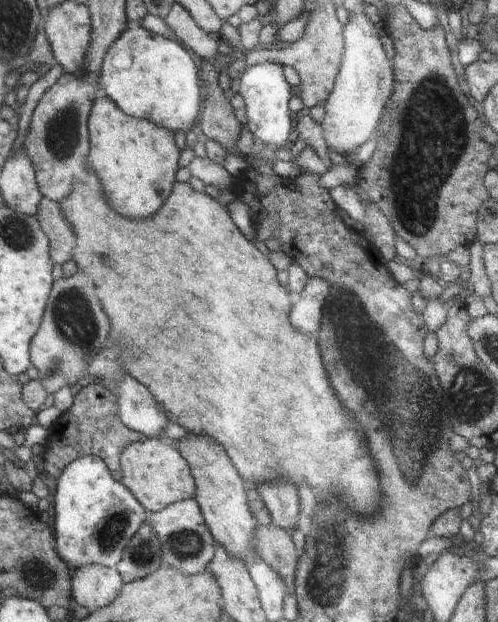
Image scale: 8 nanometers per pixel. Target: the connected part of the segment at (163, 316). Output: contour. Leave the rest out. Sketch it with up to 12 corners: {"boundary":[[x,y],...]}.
{"boundary":[[99,178],[60,204],[192,469],[249,562],[247,488],[383,500],[317,339],[227,207],[149,218]]}

